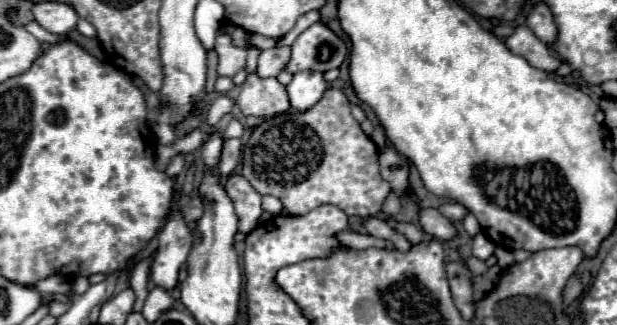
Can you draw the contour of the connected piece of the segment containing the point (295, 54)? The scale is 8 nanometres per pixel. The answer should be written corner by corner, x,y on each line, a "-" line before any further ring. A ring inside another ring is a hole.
317,22
293,42
287,70
293,74
299,70
327,72
331,68
339,68
347,54
347,44
329,26

